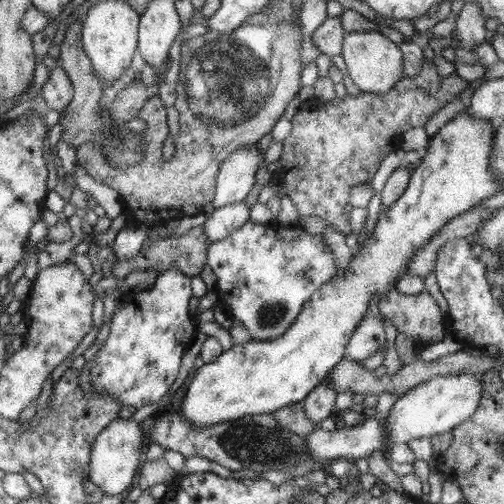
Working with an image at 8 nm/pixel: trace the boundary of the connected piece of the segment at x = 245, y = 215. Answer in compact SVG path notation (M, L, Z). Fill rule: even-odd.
M244 202L230 206L215 208L211 215L207 215L204 234L207 236L206 244L221 241L235 230L238 230L249 220L250 209Z

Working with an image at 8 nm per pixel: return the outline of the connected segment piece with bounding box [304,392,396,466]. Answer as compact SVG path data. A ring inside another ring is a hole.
M382 392L378 395L378 405L376 406L376 414L372 414L369 418L364 418L362 423L352 427L343 427L336 429L333 432L322 429L317 426L312 434L304 438L308 454L316 460L318 464L327 466L329 462L338 459L346 458L348 460L368 459L374 451L385 450L388 447L388 429L387 420L388 414L394 405L396 396Z

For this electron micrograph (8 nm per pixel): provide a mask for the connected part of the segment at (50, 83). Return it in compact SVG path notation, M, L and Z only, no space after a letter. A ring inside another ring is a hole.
M60 64L50 69L48 80L41 90L47 106L59 113L64 112L73 97L73 84Z

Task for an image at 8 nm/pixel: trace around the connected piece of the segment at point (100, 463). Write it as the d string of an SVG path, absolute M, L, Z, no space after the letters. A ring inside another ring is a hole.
M117 417L110 425L96 437L90 451L90 471L88 476L92 484L98 486L108 496L127 494L128 486L134 482L136 470L140 468L142 450L142 430L134 419L124 420Z

